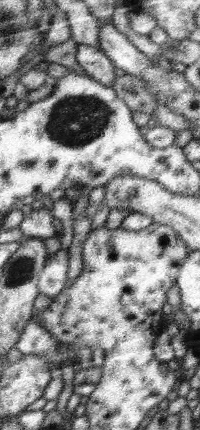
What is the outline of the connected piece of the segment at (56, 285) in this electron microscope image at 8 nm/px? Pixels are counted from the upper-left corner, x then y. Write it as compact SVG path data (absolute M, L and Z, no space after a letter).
M60 250L49 259L41 277L41 293L55 298L69 286L71 268L70 250Z

